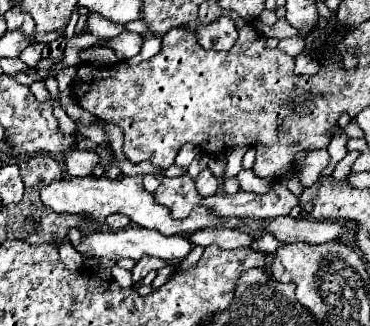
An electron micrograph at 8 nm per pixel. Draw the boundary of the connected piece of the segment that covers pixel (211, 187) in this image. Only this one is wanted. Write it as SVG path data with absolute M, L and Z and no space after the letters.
M204 169L204 171L194 179L194 183L196 183L196 189L198 189L198 193L200 193L202 197L210 197L210 195L214 195L216 189L218 189L218 179L212 175L210 169Z

